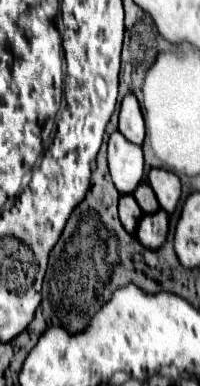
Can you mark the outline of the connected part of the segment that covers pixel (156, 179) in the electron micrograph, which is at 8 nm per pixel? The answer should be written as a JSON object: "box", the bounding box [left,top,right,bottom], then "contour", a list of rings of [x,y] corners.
{"box":[150,169,182,213],"contour":[[[152,169],[150,171],[150,187],[154,189],[160,207],[166,213],[172,213],[180,201],[182,185],[176,173],[166,171],[166,169]]]}

